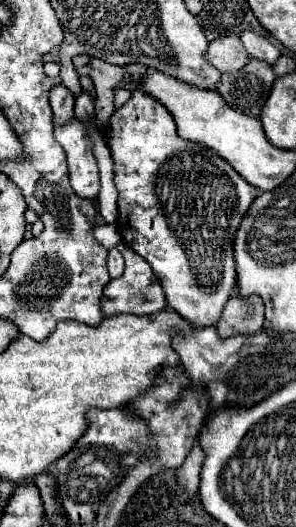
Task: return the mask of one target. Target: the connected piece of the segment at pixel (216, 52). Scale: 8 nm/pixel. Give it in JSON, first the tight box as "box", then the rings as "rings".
{"box":[207,36,249,72],"rings":[[[225,36],[225,38],[217,38],[209,44],[207,50],[207,60],[219,68],[221,72],[231,72],[231,70],[239,70],[249,62],[249,54],[243,48],[243,42],[239,36]]]}

